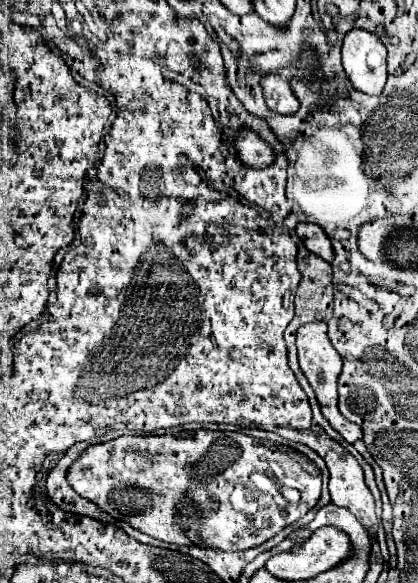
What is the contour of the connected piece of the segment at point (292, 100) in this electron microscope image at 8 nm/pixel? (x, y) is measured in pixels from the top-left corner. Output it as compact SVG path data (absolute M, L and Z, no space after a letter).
M288 66L286 70L266 74L260 80L265 102L270 110L280 114L294 114L300 108L300 100L296 98L289 85L289 81L294 78L292 75L295 75L297 70L294 66Z

